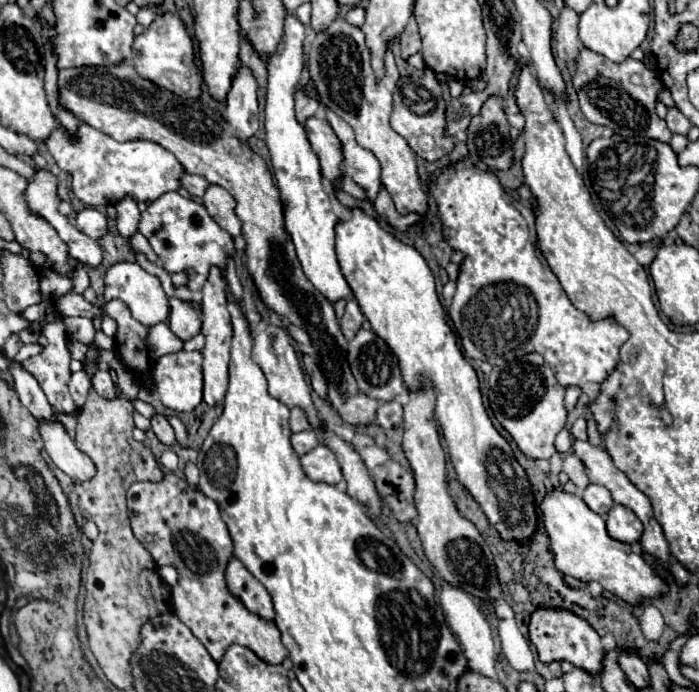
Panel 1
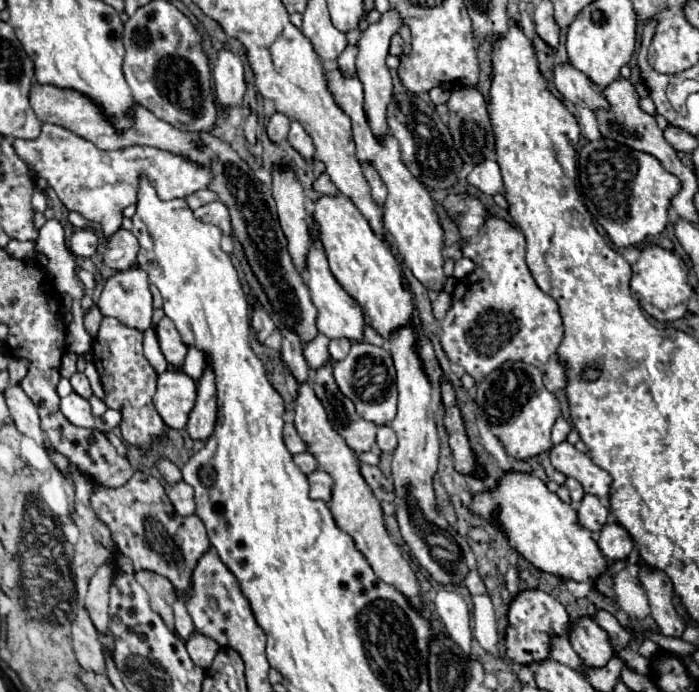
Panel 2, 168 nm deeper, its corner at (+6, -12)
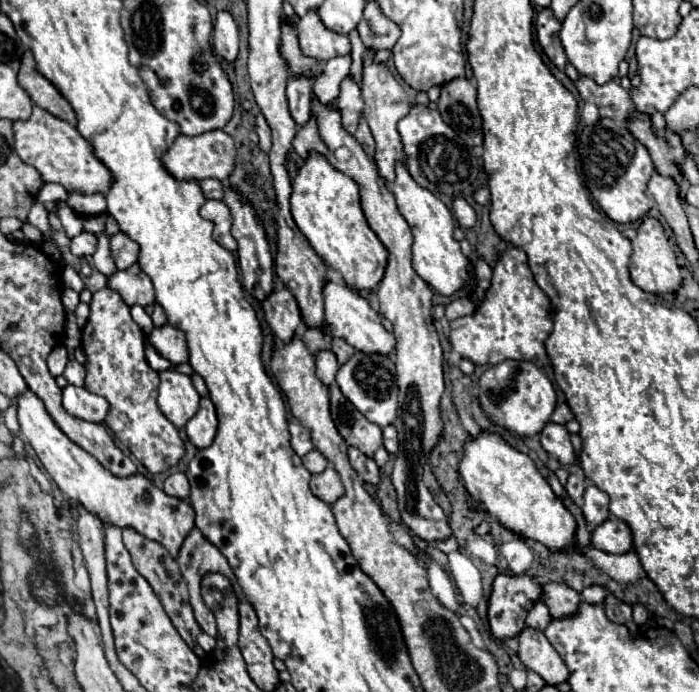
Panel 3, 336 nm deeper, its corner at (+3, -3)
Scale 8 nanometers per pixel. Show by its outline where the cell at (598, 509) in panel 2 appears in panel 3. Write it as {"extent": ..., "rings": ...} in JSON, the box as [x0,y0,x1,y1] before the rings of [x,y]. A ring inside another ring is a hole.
{"extent":[581,487,609,525],"rings":[[[587,487],[583,495],[585,503],[581,507],[587,523],[591,525],[601,525],[603,521],[609,519],[609,497],[597,489],[597,487]]]}

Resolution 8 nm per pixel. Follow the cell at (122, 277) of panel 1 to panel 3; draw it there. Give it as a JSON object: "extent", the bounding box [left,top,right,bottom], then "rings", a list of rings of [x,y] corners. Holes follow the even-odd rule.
{"extent":[109,265,155,305],"rings":[[[131,265],[125,271],[117,271],[109,277],[109,287],[113,287],[127,305],[151,305],[155,303],[155,291],[151,279],[139,269],[139,265]]]}

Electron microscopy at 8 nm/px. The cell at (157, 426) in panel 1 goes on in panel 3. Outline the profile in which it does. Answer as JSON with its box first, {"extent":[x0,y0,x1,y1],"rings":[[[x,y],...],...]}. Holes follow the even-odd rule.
{"extent":[163,473,189,499],"rings":[[[173,473],[165,479],[165,487],[163,491],[171,497],[177,497],[177,499],[187,499],[189,497],[189,481],[185,477],[185,473]]]}

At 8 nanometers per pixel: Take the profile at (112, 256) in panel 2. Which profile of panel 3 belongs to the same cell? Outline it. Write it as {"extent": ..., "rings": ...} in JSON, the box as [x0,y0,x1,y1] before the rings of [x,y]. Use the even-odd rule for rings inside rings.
{"extent":[109,233,139,271],"rings":[[[121,233],[113,235],[109,249],[111,249],[113,261],[115,261],[115,265],[117,265],[119,271],[123,271],[123,269],[131,267],[133,263],[137,263],[139,247],[137,247],[137,243],[133,243],[127,235],[121,235]]]}

